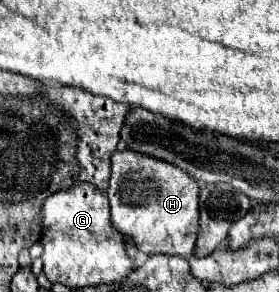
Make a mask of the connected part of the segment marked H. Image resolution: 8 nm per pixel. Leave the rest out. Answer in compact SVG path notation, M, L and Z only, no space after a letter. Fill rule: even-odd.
M133 150L115 152L111 158L107 196L111 204L113 228L133 240L139 252L147 256L165 254L191 258L199 230L199 186L189 174L169 162L155 160Z

